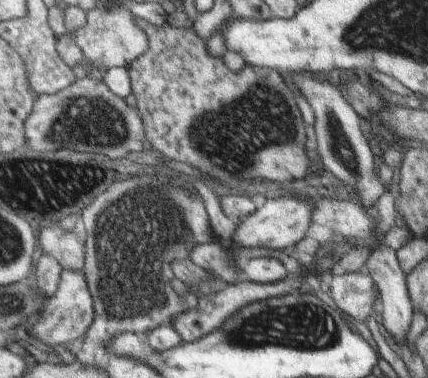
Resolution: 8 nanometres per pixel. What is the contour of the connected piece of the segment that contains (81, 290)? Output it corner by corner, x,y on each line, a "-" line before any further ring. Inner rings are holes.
65,270
61,276
57,293
49,298
45,309
41,311
38,321
35,322
29,334
47,346
77,341
85,336
89,327
93,325
94,315
94,299
85,273
82,270

